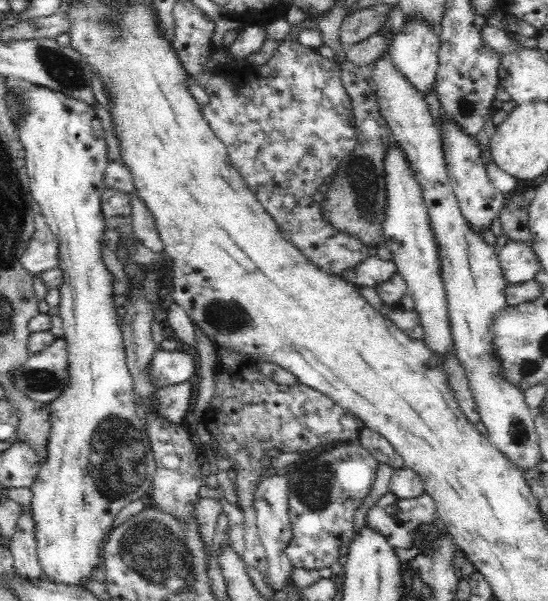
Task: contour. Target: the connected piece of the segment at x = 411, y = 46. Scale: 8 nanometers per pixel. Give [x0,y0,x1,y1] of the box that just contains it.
[388,21,439,96]

